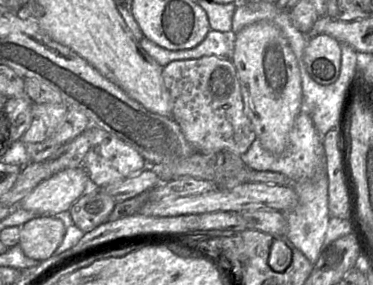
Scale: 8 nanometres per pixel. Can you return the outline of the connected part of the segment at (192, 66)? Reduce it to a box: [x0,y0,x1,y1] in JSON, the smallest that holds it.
[162,55,256,156]

